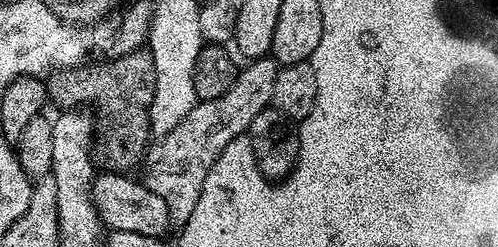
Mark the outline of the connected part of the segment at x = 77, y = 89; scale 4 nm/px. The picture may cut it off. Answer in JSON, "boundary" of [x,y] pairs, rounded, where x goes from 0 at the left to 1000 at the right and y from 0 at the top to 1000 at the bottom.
{"boundary":[[[287,198],[207,251],[215,255],[201,271],[129,283],[110,356],[100,356],[98,385],[127,441],[159,441],[175,425],[167,417],[185,417],[207,478],[195,498],[197,526],[199,514],[207,526],[207,615],[201,628],[197,615],[197,672],[223,700],[255,700],[271,656],[273,672],[289,640],[299,591],[299,457],[311,372],[311,283],[301,219]]]}

